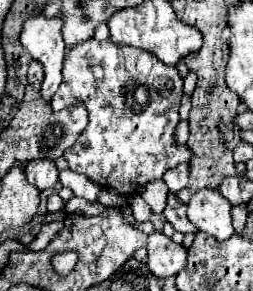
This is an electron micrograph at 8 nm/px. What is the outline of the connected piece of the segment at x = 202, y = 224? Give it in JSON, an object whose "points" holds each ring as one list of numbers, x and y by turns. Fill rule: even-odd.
{"points":[[200,190,188,202,188,220,200,232,206,232,222,242,234,234,230,208,230,202,226,202,218,190]]}

